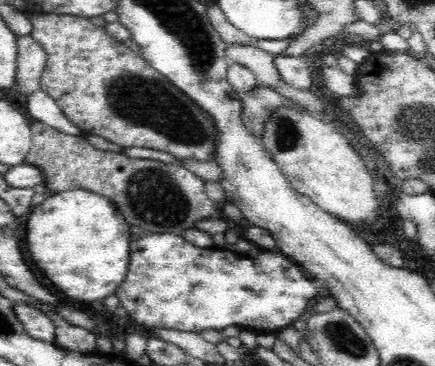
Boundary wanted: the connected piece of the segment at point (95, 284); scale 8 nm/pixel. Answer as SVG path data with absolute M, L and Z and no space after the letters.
M87 189L64 190L52 193L38 205L35 205L25 223L25 242L35 266L45 274L51 284L71 298L75 304L87 307L90 302L107 298L114 294L126 278L129 264L129 246L131 230L125 217L114 202L99 193Z

